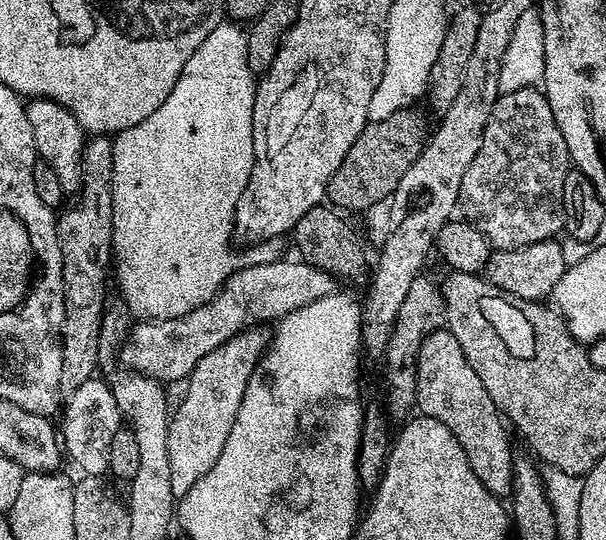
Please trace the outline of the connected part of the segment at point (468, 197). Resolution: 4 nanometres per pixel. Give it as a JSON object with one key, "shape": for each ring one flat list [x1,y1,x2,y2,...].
{"shape":[[538,87,499,94,484,129,483,143,460,183,460,211,463,211,464,219,483,234,489,246,500,251,511,251,517,247,542,243,545,239,554,239,563,234,566,223,564,177,571,170,568,145,545,94]]}

